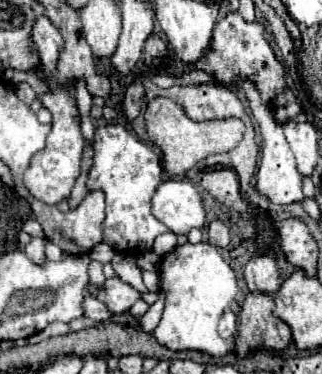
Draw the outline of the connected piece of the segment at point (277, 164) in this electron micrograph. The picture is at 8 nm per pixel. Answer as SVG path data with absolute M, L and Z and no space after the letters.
M242 80L240 86L244 88L246 92L246 98L250 102L250 108L252 108L252 114L260 126L260 134L262 134L262 160L260 160L260 166L258 166L258 192L268 198L272 204L292 204L292 202L302 202L304 200L304 194L302 194L302 176L298 174L296 170L296 160L294 160L294 154L286 142L286 136L282 132L282 126L278 122L274 122L274 116L270 114L268 106L262 102L260 98L260 92L256 88L254 82L250 80Z

